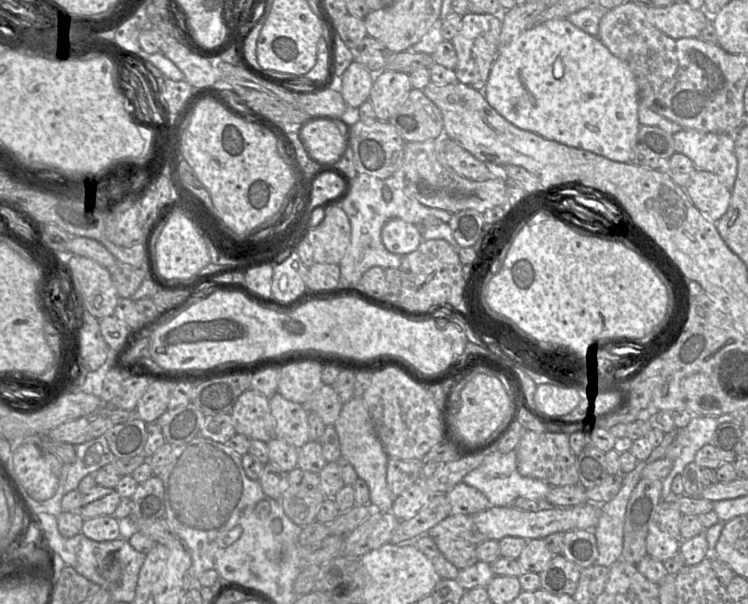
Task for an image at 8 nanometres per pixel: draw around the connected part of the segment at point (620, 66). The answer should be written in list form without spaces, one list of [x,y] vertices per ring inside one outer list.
[[[556,18],[537,23],[523,31],[507,46],[502,46],[492,67],[482,92],[492,108],[516,127],[537,133],[546,139],[554,140],[569,147],[580,148],[601,155],[610,160],[631,163],[634,142],[640,128],[638,119],[639,89],[635,76],[627,63],[615,56],[599,39],[576,27],[567,18]]]

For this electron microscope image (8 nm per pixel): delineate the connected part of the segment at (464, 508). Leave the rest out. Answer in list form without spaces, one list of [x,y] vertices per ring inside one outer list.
[[[463,482],[454,486],[447,496],[453,515],[473,516],[490,507],[488,499],[481,491]]]

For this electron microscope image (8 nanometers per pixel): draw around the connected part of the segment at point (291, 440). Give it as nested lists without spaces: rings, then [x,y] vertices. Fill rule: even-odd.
[[[278,392],[269,397],[269,404],[277,438],[296,448],[301,448],[310,441],[309,410],[305,405],[289,401]]]

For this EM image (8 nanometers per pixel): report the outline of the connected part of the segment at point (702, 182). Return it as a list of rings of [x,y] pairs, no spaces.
[[[696,170],[690,183],[683,187],[694,206],[711,222],[716,223],[727,211],[732,190],[730,190],[719,177],[709,171]]]

